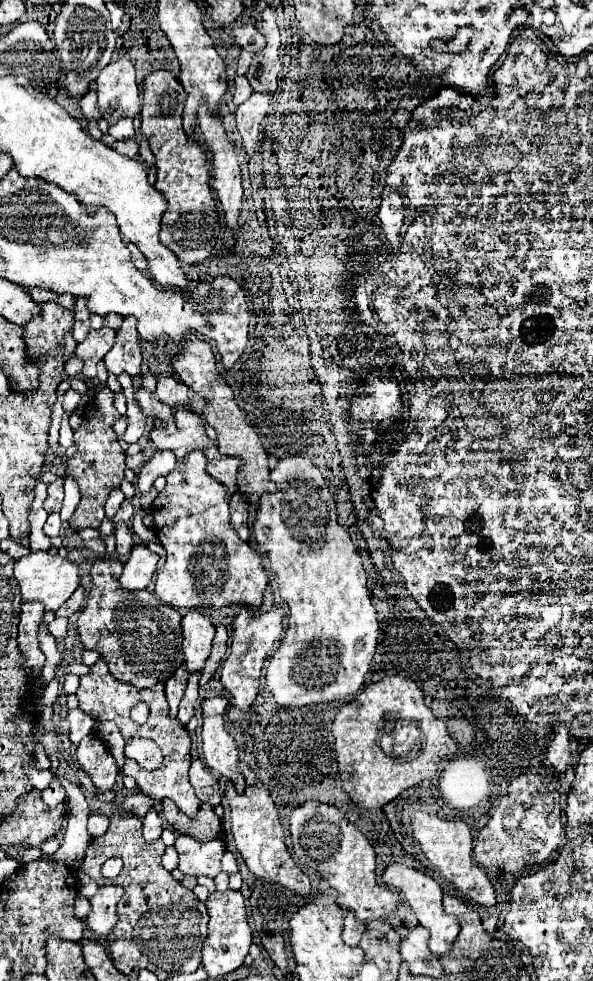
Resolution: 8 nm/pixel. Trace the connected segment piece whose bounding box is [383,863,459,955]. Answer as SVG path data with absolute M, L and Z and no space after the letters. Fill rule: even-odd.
M391 863L383 871L383 883L389 885L389 887L395 887L397 891L401 891L405 895L405 899L411 905L417 921L431 933L431 937L429 937L429 949L435 955L447 953L451 949L455 937L459 935L459 919L455 915L447 915L443 911L443 907L441 907L443 891L441 891L439 883L433 877L429 877L429 875L425 875L425 873L421 873L421 871L413 869L413 867L407 867L403 863Z

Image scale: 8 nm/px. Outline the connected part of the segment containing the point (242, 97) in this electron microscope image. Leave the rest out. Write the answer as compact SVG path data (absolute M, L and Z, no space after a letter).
M245 75L237 77L237 79L235 79L235 93L233 93L233 103L235 103L235 105L241 105L241 103L245 103L245 101L251 97L251 93L253 93L253 89L251 89L251 85L249 85L247 77L245 77Z

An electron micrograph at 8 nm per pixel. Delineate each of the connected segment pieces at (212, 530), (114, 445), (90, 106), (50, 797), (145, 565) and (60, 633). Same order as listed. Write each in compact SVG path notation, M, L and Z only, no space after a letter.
M191 451L183 461L175 465L175 469L167 475L165 489L153 501L153 521L155 533L165 547L167 559L165 565L157 571L157 597L179 611L189 611L193 607L203 609L221 609L229 605L239 607L259 607L263 599L263 591L267 585L267 575L261 569L261 557L253 551L245 541L239 539L235 529L229 523L229 503L227 503L227 487L209 477L205 471L207 459L203 451Z
M109 389L97 391L89 399L89 403L85 405L83 423L75 431L77 453L71 459L67 459L67 475L77 481L79 491L81 491L81 501L77 505L77 511L69 519L69 527L73 531L85 529L85 527L99 529L99 525L105 517L105 501L107 501L109 491L119 487L121 481L125 479L125 475L123 475L123 471L125 471L125 453L121 453L121 447L115 439L117 435L111 427L113 421L117 421L117 419L119 419L119 413L113 407L113 393Z
M95 91L83 95L83 99L79 101L79 105L81 105L81 109L83 109L85 119L95 119L95 121L99 121L99 117L97 117L99 105L97 105L97 95Z
M53 779L51 785L43 791L43 803L49 805L49 807L55 807L55 805L59 805L63 799L65 799L65 789L63 789L63 785L61 785L57 779Z
M133 545L131 557L125 563L125 569L119 577L121 585L125 589L145 589L153 579L157 561L159 561L159 555L151 553L147 545Z
M57 617L55 621L51 621L49 623L49 631L51 631L51 635L53 637L65 637L65 633L67 633L67 619L63 619L63 617Z

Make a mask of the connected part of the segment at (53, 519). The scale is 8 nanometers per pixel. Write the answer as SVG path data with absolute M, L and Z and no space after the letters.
M51 513L51 515L47 517L47 523L45 523L43 531L45 531L47 537L57 537L57 535L59 535L59 531L61 531L61 519L59 519L59 513Z

